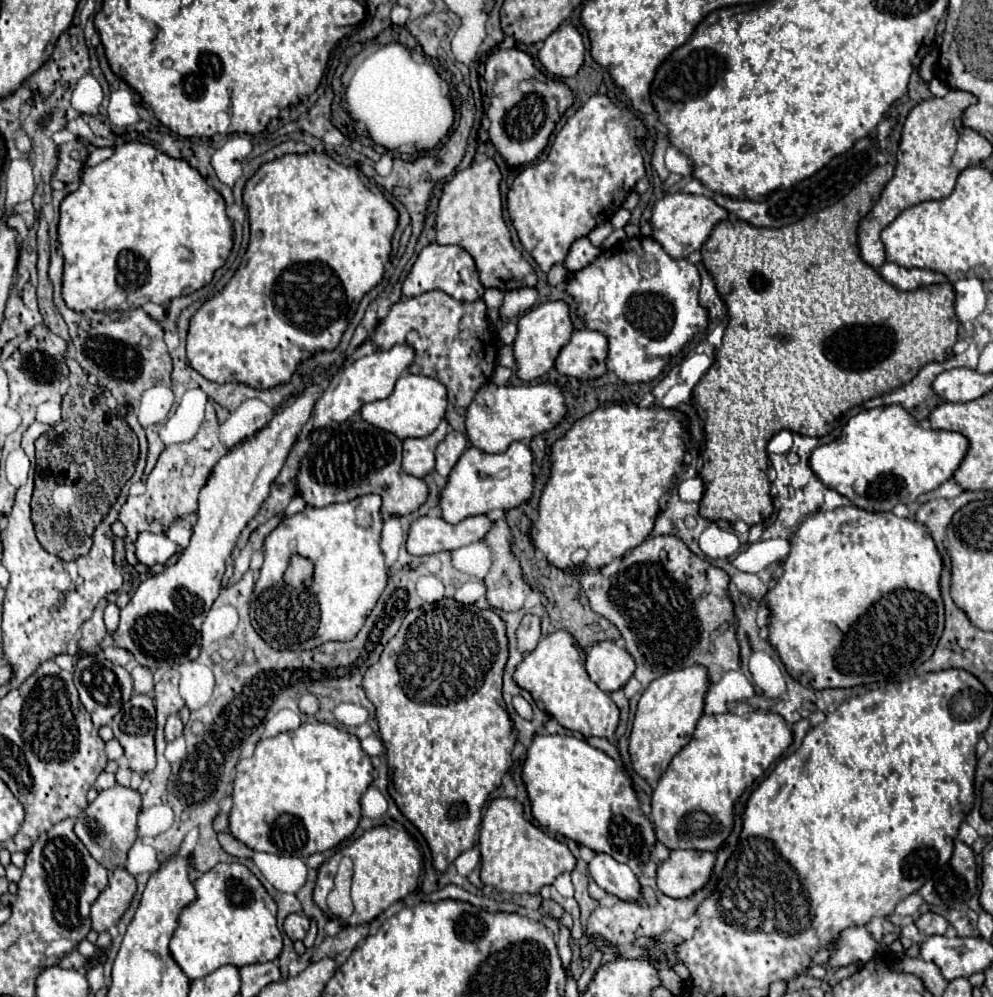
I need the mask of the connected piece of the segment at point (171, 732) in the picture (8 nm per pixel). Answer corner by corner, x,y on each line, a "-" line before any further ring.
172,714
168,720
166,720
166,726
164,726
164,736
166,736
166,740
168,742
172,742
174,738
178,738
178,736
182,736
182,720
180,720
180,716
178,714

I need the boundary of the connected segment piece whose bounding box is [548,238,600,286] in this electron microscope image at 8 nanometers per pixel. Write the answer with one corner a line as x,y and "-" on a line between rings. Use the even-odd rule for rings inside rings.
588,238
576,240
572,244
572,248
570,248
566,260
564,260
564,264
556,264
556,268
552,268
552,272
548,272
548,274
552,274
552,286
564,282
560,278
566,278
568,274
578,272
580,268
588,266
592,260
596,260
598,254
600,254
600,250
596,246
592,246

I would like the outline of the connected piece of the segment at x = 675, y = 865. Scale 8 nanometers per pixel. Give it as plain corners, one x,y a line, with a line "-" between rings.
672,850
668,860
658,864
656,886
672,898
688,898
708,882
714,860
714,852

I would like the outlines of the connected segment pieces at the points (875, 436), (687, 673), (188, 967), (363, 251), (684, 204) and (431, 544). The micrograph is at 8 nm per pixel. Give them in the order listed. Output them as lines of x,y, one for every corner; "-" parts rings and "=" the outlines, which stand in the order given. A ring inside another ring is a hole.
880,406
872,410
862,410
848,420
842,428
840,436
830,444
814,448
810,454
810,470
818,476
818,480
838,494
846,496
852,506
866,512
886,512
896,504
914,502
920,494
930,492
952,478
960,462
964,460
968,450
968,440
958,432
944,432
922,428
916,420
900,406
=
702,666
682,668
656,678
638,700
628,754
634,772
644,778
652,788
668,768
674,754
688,744
696,722
704,712
704,696
708,690
708,672
=
216,864
194,880
194,890
196,900
180,910
178,928
170,940
170,954
190,980
204,978
224,964
242,968
280,956
282,936
276,926
276,902
244,864
=
284,154
262,164
244,186
250,242
238,272
220,294
206,300
190,318
186,354
196,372
212,382
242,382
272,388
288,382
298,364
316,350
334,350
362,296
384,274
398,212
378,186
356,166
342,166
326,154
-
332,270
340,284
332,284
=
680,192
668,194
662,200
658,200
652,208
652,216
650,216
652,234
650,234
650,238
654,238
668,252
668,256
672,256
674,260
686,258
688,254
700,250
700,246
710,236
712,228
720,220
724,220
726,216
728,216
726,210
720,208
712,198
680,194
=
440,508
431,509
425,516
412,520
406,550
412,556
434,554
442,550
454,550
472,542
484,540
492,522
486,516
468,516
458,524
448,524
441,516

